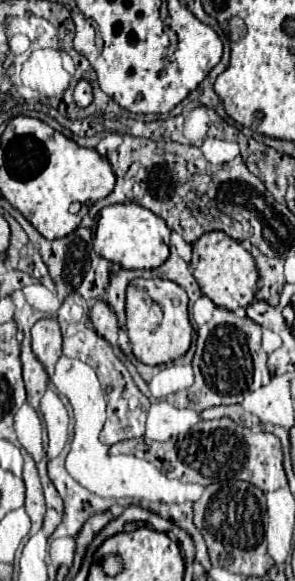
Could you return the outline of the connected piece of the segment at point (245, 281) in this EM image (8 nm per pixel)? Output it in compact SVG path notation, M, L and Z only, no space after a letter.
M221 231L203 233L193 243L193 259L189 265L203 295L207 295L217 307L235 311L239 307L247 307L253 303L255 291L257 291L257 279L259 279L255 261L251 253L239 241L231 239L229 235Z

